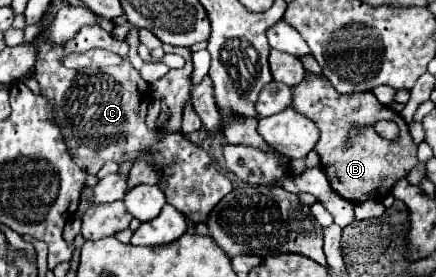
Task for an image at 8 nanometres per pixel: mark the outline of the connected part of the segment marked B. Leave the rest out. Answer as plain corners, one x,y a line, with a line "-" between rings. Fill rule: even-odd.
306,74
306,78
292,88
292,96
294,96
294,104
292,108
298,110
300,114
304,114
306,118
310,118
318,130
320,130
320,140
316,144
316,152
320,154
322,158
322,166
324,166
324,172
328,176
328,182
332,186
332,190
336,194
340,194
342,198
346,198
348,202
352,204
360,204
360,202
366,202
366,200
376,200
376,202
382,202
386,198
386,194
392,190
392,186
400,180
400,178
406,178
406,174
418,164
418,158
416,158
416,144
412,142
410,138
410,132
408,132
408,126
404,124
402,116
398,112
392,112
388,106
382,106
376,96
372,92
360,92
360,94
338,94
334,90
334,86
330,86
330,82
326,78
320,78
320,76
314,76
314,74
-
378,120
392,120
398,124
398,130
400,130
400,136
396,140
384,140
380,138
378,134
374,134
374,130
370,128
372,124
376,124
-
350,126
366,126
366,132
364,136
356,136
354,138
354,146
346,146
346,130

